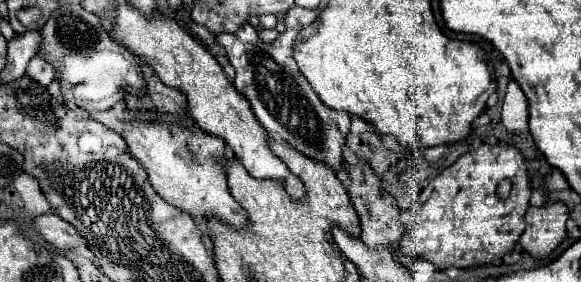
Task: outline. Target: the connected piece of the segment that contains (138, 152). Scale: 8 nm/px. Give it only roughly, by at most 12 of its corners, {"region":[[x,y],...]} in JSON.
{"region":[[126,124],[154,190],[204,222],[244,228],[224,142],[176,124]]}

